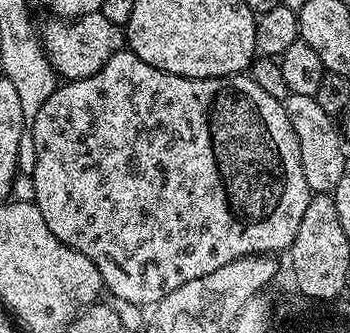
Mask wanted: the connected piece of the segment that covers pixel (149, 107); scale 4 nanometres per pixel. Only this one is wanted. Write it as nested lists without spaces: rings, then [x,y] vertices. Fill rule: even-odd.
[[[120,51],[117,55],[113,55],[113,59],[109,59],[109,63],[105,63],[105,67],[101,67],[101,71],[97,71],[93,76],[80,81],[67,81],[60,84],[49,96],[49,99],[42,104],[41,111],[38,111],[34,120],[29,124],[29,130],[33,135],[34,150],[36,151],[36,166],[29,174],[29,180],[31,180],[29,185],[35,190],[33,203],[39,208],[41,215],[45,215],[45,223],[49,223],[49,231],[53,231],[53,235],[57,235],[57,239],[61,239],[61,243],[65,243],[73,251],[81,251],[81,255],[85,255],[91,260],[93,267],[97,267],[97,271],[101,275],[104,290],[112,298],[128,300],[129,303],[140,307],[154,307],[158,301],[165,299],[165,295],[169,295],[169,291],[177,291],[177,287],[181,287],[183,283],[189,283],[189,279],[201,279],[201,275],[209,275],[209,271],[217,271],[217,267],[225,267],[227,263],[233,263],[242,257],[279,255],[282,249],[283,252],[290,250],[293,239],[297,235],[297,227],[301,227],[301,219],[305,219],[305,207],[309,207],[313,196],[311,189],[305,183],[305,171],[301,171],[301,147],[297,147],[297,131],[293,131],[293,123],[289,123],[286,104],[273,99],[273,95],[261,91],[261,87],[257,87],[257,83],[253,83],[250,75],[206,77],[205,79],[182,77],[181,75],[173,75],[169,71],[161,71],[157,67],[145,63],[136,53]]]

